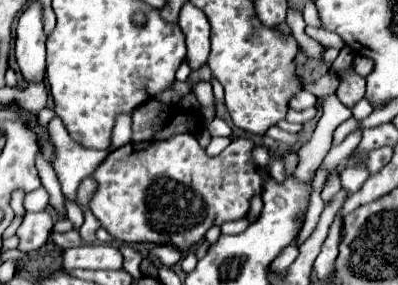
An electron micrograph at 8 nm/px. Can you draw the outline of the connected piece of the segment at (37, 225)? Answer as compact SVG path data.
M40 211L40 213L26 213L22 225L18 227L18 239L20 239L20 245L18 249L28 253L28 251L34 251L34 249L40 249L50 233L52 233L52 217L48 211Z

